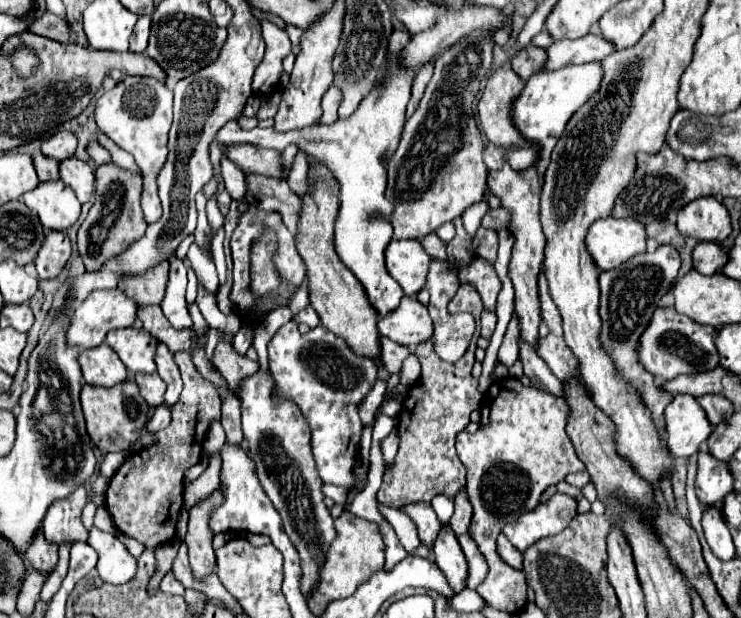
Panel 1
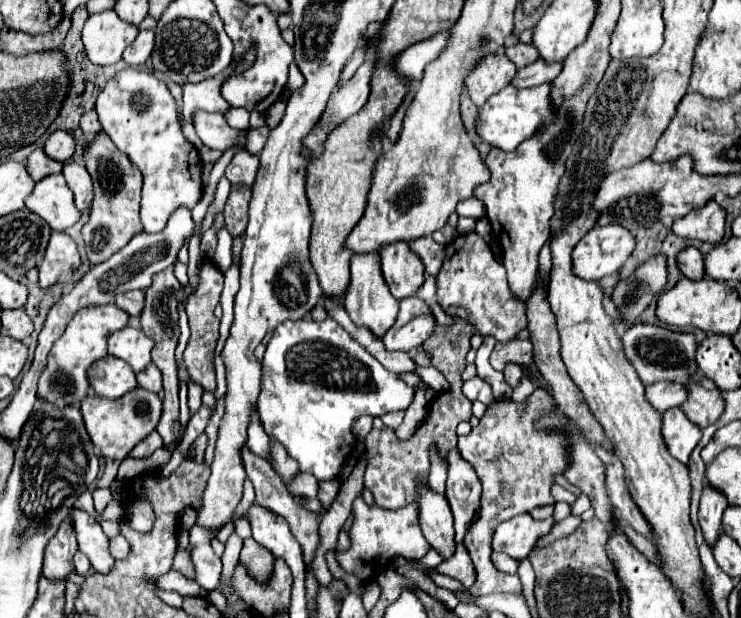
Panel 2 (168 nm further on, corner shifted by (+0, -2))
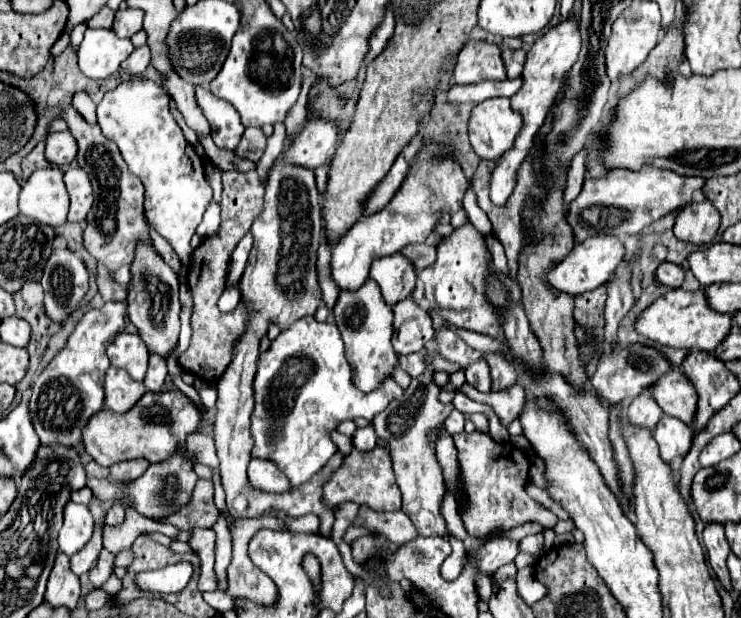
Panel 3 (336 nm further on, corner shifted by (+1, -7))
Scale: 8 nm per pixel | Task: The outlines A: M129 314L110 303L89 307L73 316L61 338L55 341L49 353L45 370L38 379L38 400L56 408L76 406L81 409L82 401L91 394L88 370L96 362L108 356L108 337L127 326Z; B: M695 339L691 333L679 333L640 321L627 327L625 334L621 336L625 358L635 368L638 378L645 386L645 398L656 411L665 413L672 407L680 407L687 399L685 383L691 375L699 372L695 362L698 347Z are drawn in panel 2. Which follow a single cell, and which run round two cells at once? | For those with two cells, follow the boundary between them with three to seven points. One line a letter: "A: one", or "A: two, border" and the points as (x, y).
A: one
B: two, border (684, 384), (671, 380), (658, 380), (645, 386)

